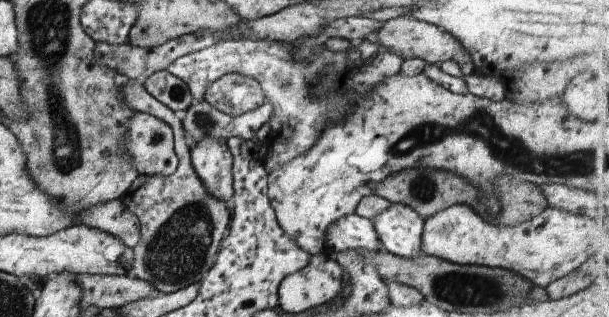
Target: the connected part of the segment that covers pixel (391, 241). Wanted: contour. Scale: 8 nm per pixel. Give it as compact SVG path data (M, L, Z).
M392 203L372 221L382 249L399 257L412 258L422 252L425 220L404 203Z

